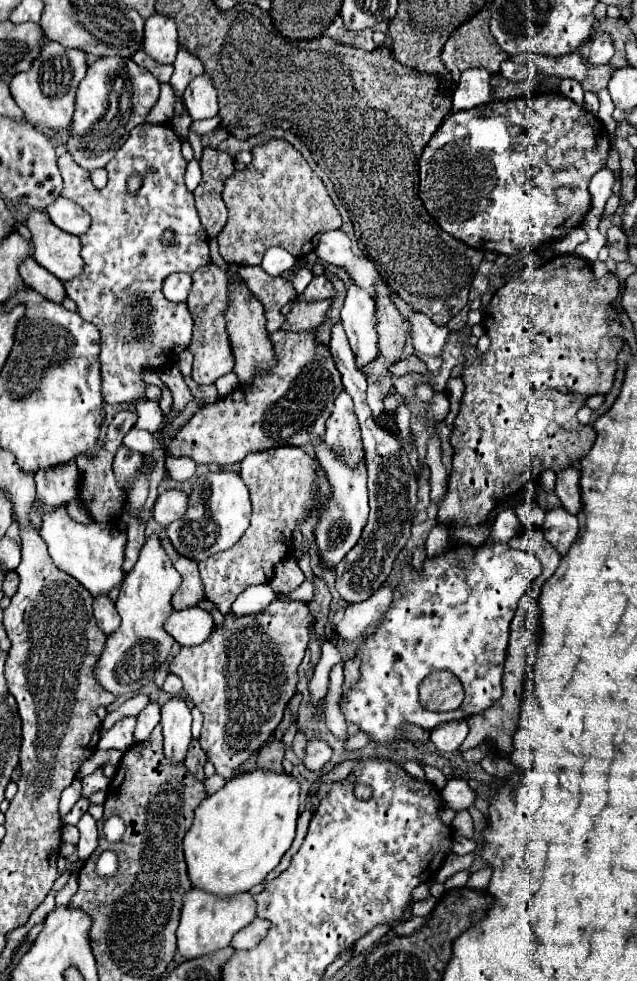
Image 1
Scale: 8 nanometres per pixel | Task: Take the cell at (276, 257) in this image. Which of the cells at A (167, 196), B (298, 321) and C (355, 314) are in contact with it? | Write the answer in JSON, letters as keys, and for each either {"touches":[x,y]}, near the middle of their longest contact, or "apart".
{"A":"apart","B":"apart","C":"apart"}

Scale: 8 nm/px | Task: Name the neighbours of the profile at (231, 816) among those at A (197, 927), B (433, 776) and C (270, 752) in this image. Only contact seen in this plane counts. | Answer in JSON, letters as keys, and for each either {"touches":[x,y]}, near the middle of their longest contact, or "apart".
{"A":{"touches":[218,895]},"B":"apart","C":{"touches":[271,770]}}

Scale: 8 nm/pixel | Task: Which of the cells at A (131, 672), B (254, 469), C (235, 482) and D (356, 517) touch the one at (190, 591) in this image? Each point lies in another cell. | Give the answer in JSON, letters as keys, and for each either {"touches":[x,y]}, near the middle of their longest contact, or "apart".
{"A":{"touches":[175,569]},"B":{"touches":[201,581]},"C":{"touches":[179,552]},"D":"apart"}

